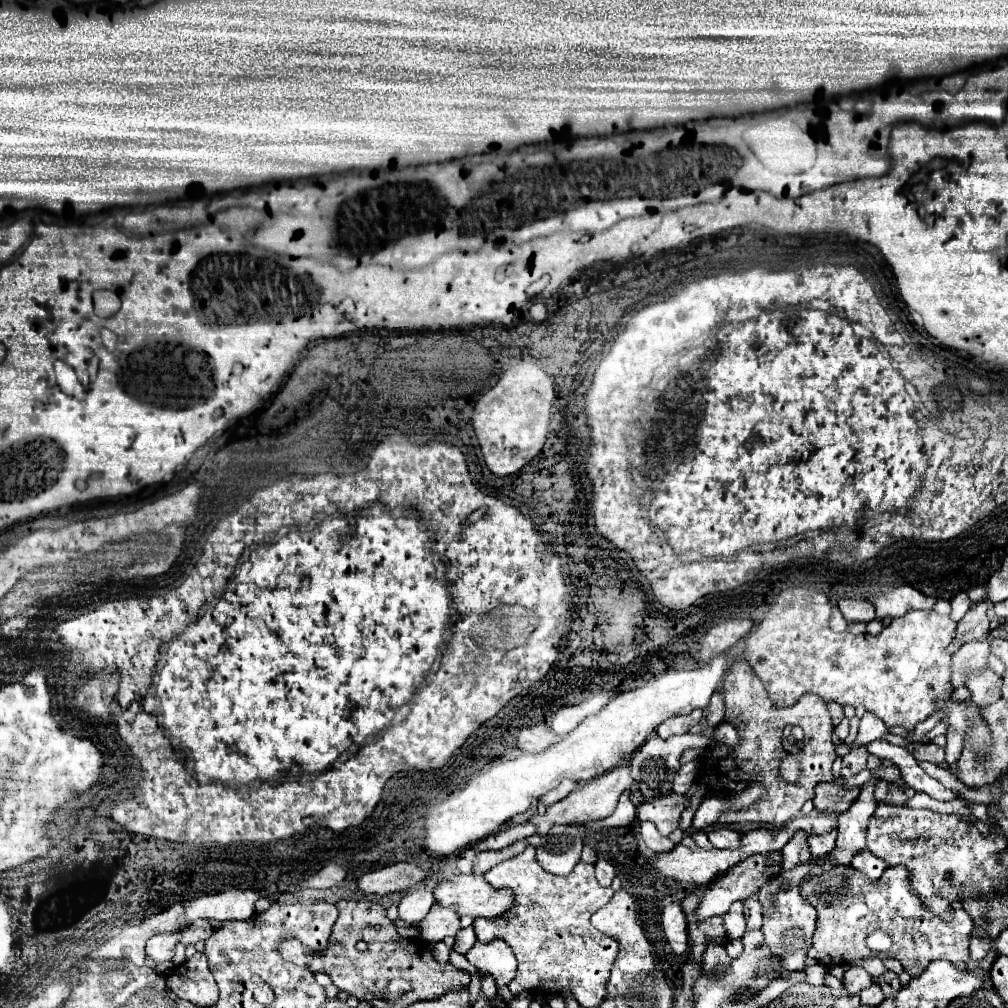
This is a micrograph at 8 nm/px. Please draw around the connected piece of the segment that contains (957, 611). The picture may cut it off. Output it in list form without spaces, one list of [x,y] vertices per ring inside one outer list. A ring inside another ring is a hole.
[[[960,592],[960,594],[952,600],[952,618],[954,618],[956,622],[962,620],[970,606],[972,606],[972,600],[968,598],[968,594],[966,594],[966,592]]]

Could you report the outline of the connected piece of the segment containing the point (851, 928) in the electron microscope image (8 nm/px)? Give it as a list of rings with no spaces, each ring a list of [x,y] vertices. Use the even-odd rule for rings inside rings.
[[[824,856],[820,858],[818,872],[808,874],[808,880],[800,884],[804,898],[818,910],[814,944],[808,950],[808,958],[814,958],[824,966],[844,966],[856,958],[866,956],[878,956],[880,960],[896,958],[912,978],[920,976],[932,960],[948,960],[956,964],[956,968],[968,966],[968,944],[974,924],[964,912],[962,904],[952,904],[954,918],[950,922],[934,918],[912,892],[908,870],[904,866],[886,868],[880,882],[868,884],[864,878],[864,886],[858,884],[856,898],[856,892],[852,896],[852,888],[856,888],[856,884],[852,882],[856,882],[858,876],[862,874],[852,872],[852,864],[832,864],[832,860]],[[874,930],[884,930],[894,940],[888,952],[874,952],[866,946],[866,936],[870,936]]]

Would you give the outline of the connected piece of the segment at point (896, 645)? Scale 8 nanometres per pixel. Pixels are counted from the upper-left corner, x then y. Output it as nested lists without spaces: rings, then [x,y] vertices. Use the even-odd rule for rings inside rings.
[[[786,588],[768,610],[764,620],[746,636],[744,640],[744,658],[754,668],[758,678],[762,680],[770,700],[774,706],[792,706],[802,694],[814,692],[824,702],[838,702],[842,706],[864,706],[884,720],[886,726],[902,726],[906,730],[914,730],[918,722],[928,720],[934,712],[946,710],[942,722],[948,726],[948,732],[960,732],[972,750],[980,754],[992,738],[984,720],[980,720],[980,708],[972,700],[954,702],[952,700],[952,684],[950,684],[950,666],[952,656],[946,652],[946,646],[952,642],[956,634],[956,622],[952,618],[944,618],[934,610],[916,610],[908,612],[908,616],[892,620],[880,634],[836,634],[828,626],[830,618],[830,602],[824,594],[808,590],[808,588]],[[944,696],[944,706],[938,708],[938,698]]]

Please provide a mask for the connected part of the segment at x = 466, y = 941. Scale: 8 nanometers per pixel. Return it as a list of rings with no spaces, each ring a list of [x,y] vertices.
[[[470,926],[470,928],[462,928],[462,930],[458,930],[458,934],[456,934],[454,950],[456,950],[458,954],[466,954],[466,952],[474,946],[474,942],[476,942],[474,928],[472,928],[472,926]]]

